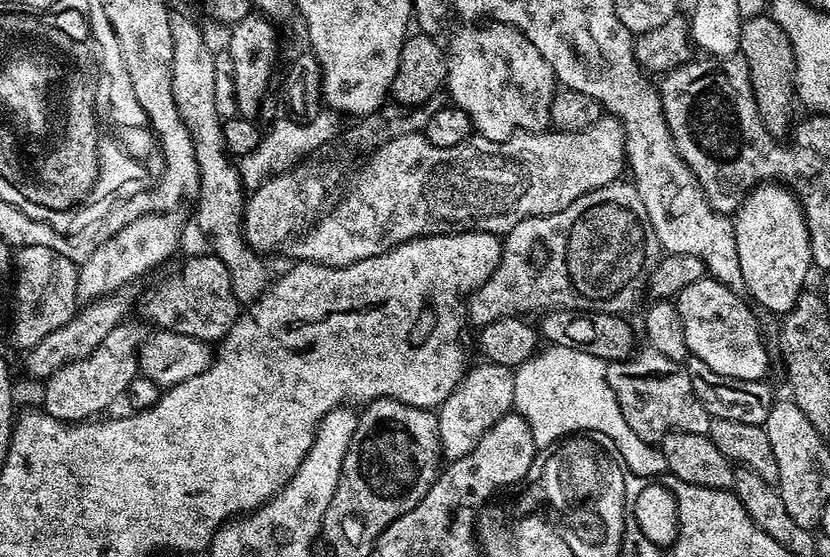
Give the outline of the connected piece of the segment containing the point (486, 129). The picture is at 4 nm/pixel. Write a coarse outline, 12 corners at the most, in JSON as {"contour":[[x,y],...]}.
{"contour":[[460,26],[446,92],[488,140],[549,127],[552,68],[517,28]]}

